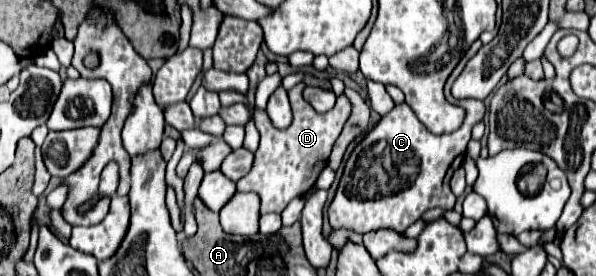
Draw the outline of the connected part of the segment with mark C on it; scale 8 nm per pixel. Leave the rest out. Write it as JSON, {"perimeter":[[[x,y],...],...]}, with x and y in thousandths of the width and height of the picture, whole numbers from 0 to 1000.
{"perimeter":[[[779,362],[775,384],[782,406],[779,449],[765,478],[738,493],[725,486],[681,370],[664,377],[654,413],[641,420],[638,442],[601,507],[577,587],[567,688],[550,746],[554,819],[594,819],[604,848],[641,826],[678,841],[721,754],[758,761],[765,710],[758,703],[748,638],[758,630],[762,580],[765,609],[775,594],[789,471],[815,406],[812,370]]]}

